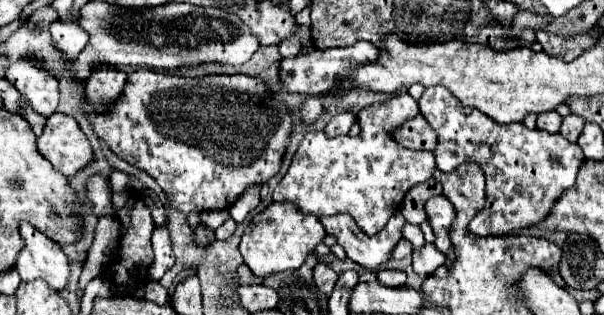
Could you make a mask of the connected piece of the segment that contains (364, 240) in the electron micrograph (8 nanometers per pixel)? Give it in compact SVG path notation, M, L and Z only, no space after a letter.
M396 212L388 220L384 230L376 234L376 238L368 238L366 234L362 234L356 222L350 220L349 214L322 216L320 221L328 234L336 236L338 244L346 250L346 256L368 270L378 270L392 258L392 252L402 238L400 231L406 223L403 215Z

